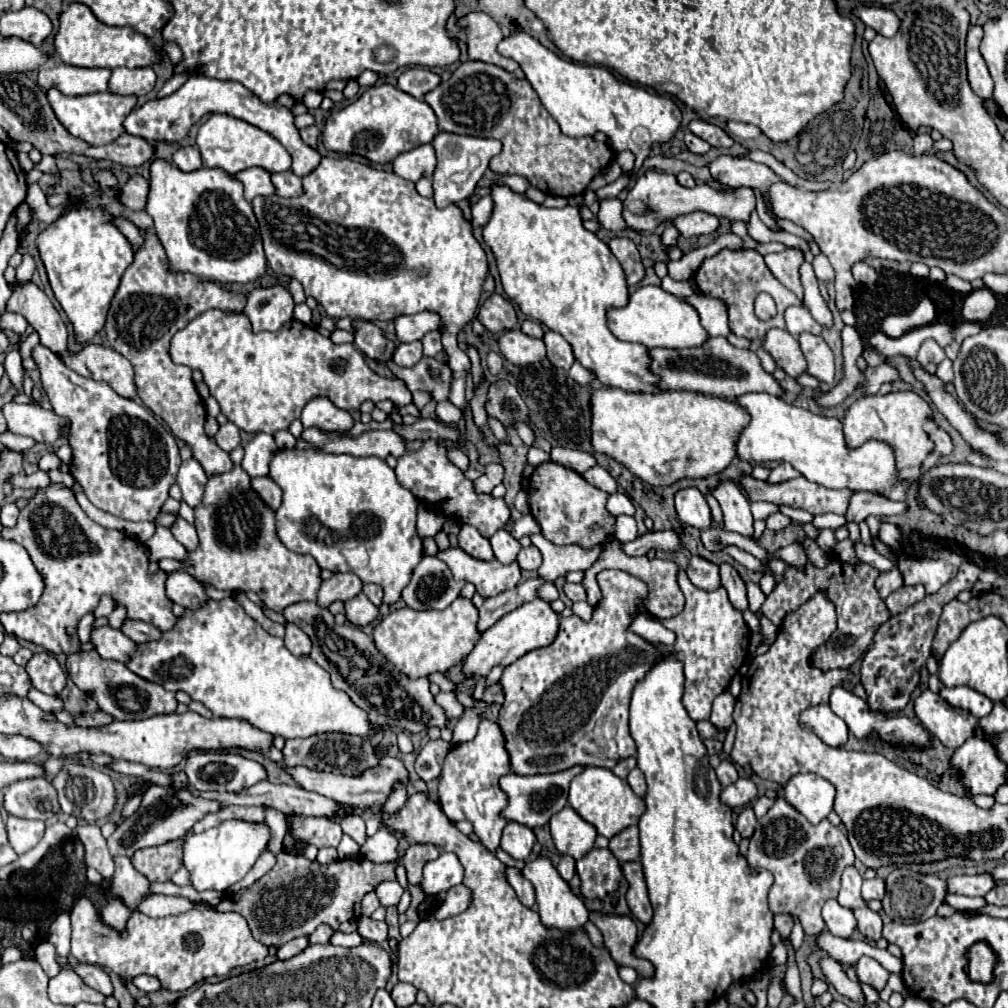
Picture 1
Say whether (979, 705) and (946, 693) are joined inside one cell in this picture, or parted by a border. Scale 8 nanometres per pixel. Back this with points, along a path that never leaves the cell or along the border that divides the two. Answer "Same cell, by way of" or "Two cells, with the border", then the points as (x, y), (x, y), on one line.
Same cell, by way of (964, 694)

